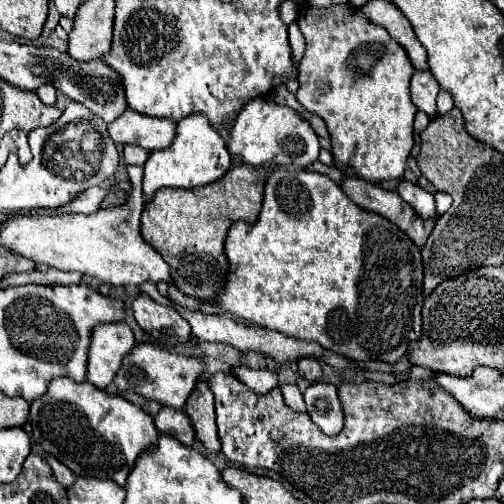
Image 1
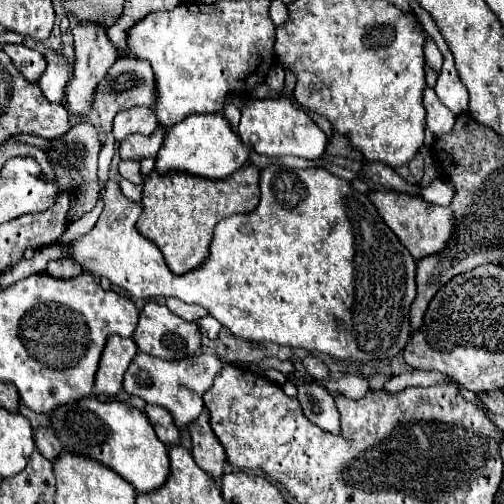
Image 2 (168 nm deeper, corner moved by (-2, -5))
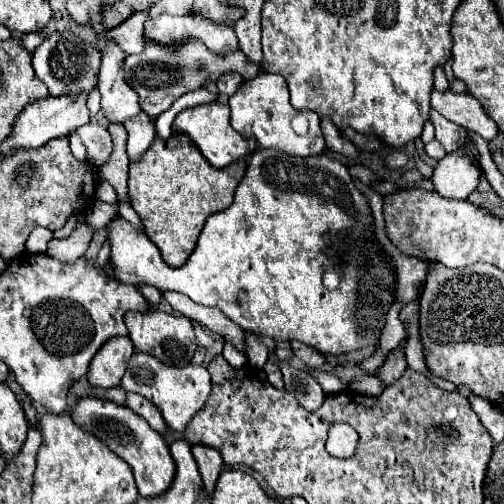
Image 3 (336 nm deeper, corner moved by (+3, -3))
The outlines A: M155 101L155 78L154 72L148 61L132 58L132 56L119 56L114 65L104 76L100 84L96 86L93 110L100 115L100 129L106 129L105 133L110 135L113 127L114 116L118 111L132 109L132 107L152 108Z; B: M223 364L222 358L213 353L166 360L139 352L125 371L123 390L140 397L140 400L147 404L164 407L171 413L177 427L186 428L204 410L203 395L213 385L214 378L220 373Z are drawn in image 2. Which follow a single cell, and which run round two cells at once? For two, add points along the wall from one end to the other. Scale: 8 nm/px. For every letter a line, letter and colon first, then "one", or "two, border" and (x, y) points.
A: one
B: one

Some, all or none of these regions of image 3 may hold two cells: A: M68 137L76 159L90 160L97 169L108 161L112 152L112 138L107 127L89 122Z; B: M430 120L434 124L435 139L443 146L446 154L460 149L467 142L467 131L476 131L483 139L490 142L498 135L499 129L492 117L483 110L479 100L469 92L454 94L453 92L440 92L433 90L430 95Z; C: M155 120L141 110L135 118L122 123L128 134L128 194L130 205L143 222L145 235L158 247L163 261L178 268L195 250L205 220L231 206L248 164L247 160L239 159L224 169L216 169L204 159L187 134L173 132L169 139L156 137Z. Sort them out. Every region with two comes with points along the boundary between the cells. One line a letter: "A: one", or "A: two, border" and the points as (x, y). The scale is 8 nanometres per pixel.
A: two, border (76, 131), (85, 147), (85, 156), (88, 159)
B: two, border (432, 110), (434, 109), (456, 124), (460, 124), (466, 131)
C: two, border (155, 136), (137, 158), (130, 160)

